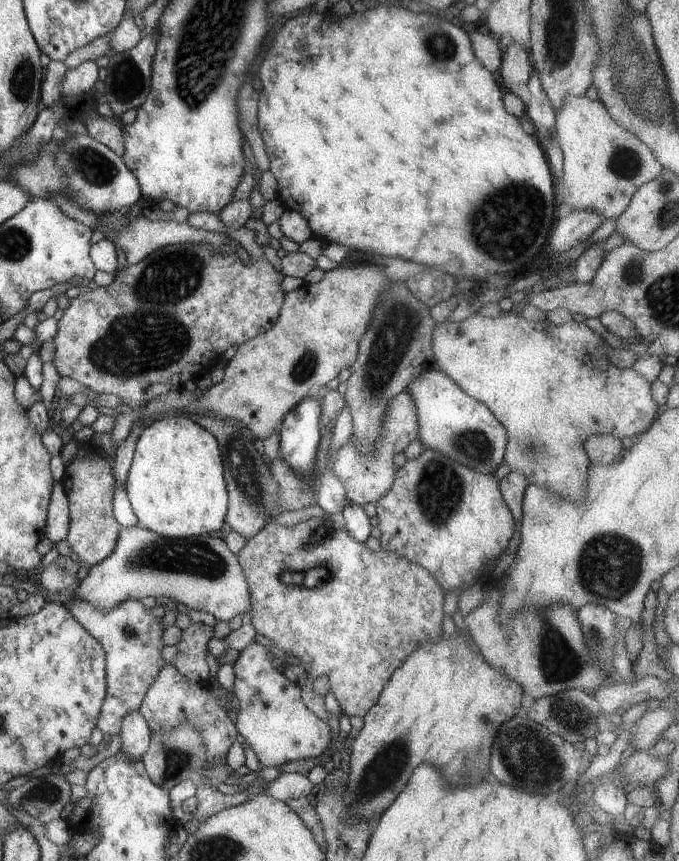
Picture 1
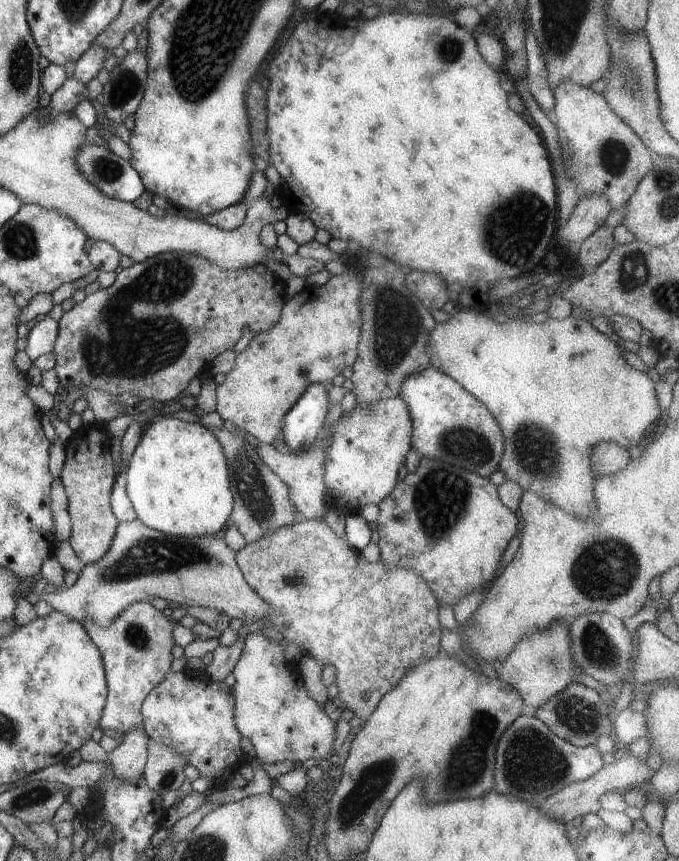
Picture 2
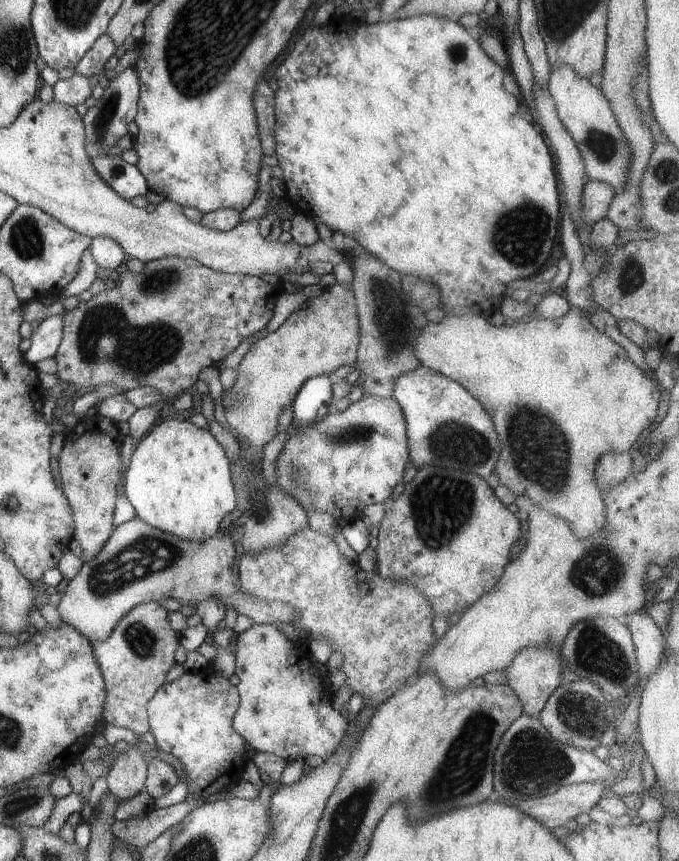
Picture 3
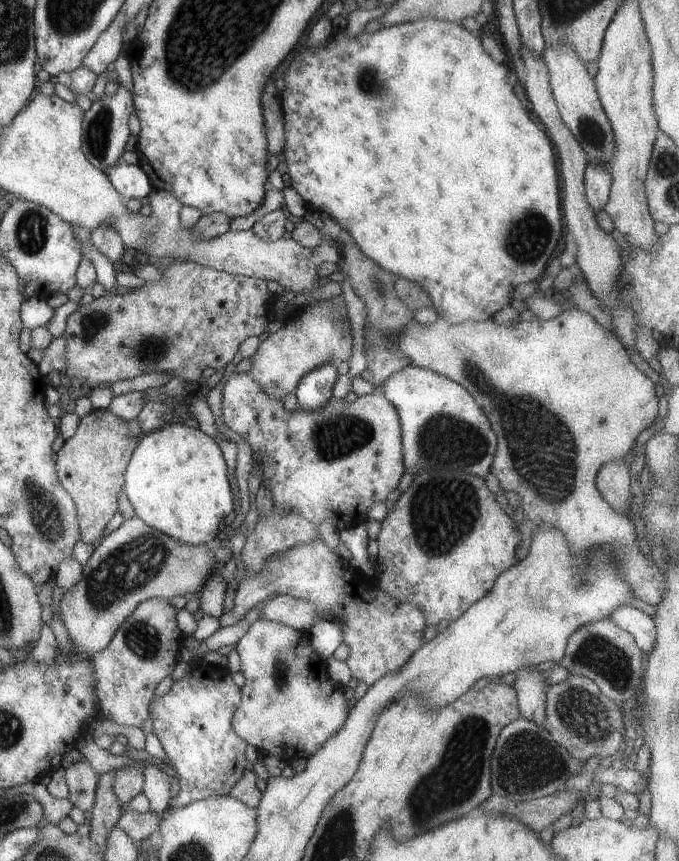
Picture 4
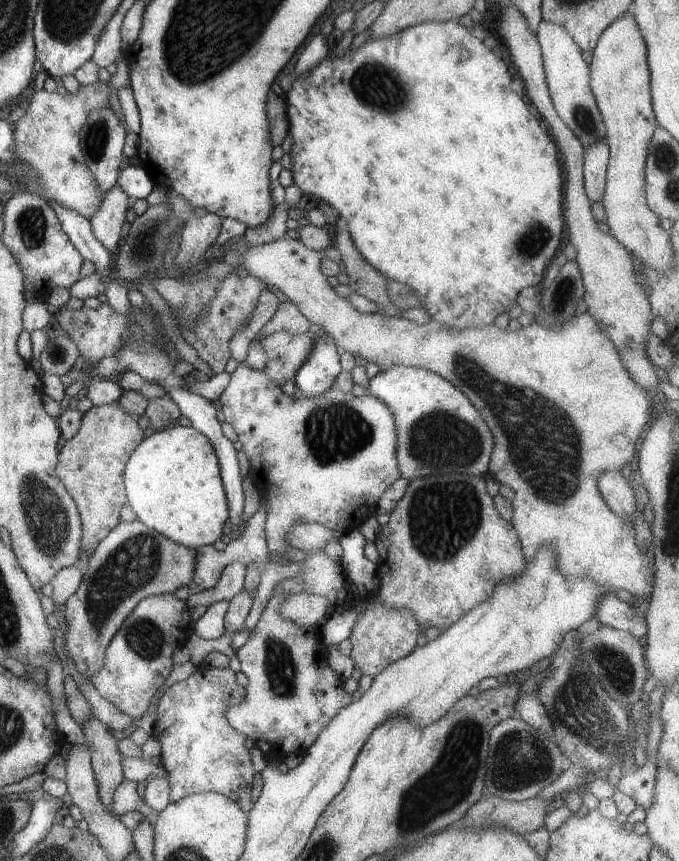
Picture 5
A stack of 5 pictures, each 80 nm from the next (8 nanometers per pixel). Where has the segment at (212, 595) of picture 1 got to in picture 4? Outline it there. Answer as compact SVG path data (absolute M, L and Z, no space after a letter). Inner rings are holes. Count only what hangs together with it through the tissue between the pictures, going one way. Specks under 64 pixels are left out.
M137 516L123 521L117 528L106 533L83 564L81 580L65 591L59 602L62 623L78 654L87 661L91 660L94 654L101 652L109 644L119 624L141 601L147 599L169 601L174 596L184 596L187 592L198 591L213 567L225 564L231 556L228 544L222 542L219 547L218 542L219 539L198 545L185 544L147 526ZM287 595L273 597L259 614L259 618L263 617L298 631L311 629L316 622L315 616L316 608L309 601Z

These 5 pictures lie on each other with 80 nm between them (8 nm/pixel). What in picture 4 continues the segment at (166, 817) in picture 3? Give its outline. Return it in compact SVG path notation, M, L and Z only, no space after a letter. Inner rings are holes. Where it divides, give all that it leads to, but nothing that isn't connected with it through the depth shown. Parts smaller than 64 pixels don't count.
M168 808L161 813L151 810L147 812L128 810L120 814L116 825L123 829L135 844L139 845L145 837L154 837L156 835L161 815L169 811Z

